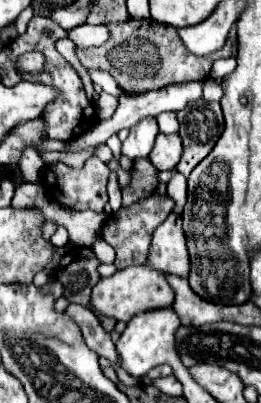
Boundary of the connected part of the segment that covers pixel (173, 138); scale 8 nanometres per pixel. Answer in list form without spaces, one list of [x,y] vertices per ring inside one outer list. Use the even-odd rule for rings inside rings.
[[[158,134],[150,152],[150,162],[158,170],[172,170],[182,156],[182,140],[178,134]]]

